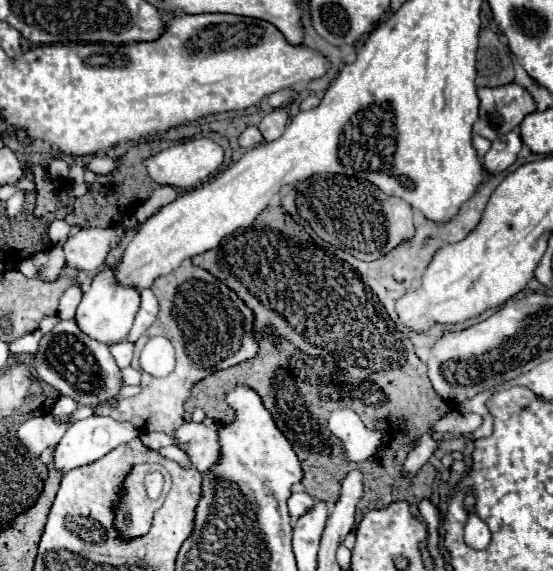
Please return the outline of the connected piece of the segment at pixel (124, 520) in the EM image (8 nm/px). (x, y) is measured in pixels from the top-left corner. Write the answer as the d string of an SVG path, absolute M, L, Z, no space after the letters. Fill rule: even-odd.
M136 464L122 480L122 496L114 506L114 530L122 540L132 540L148 534L154 512L164 504L170 490L170 478L160 464ZM150 470L158 470L164 476L164 490L158 500L150 500L144 488L144 476Z

